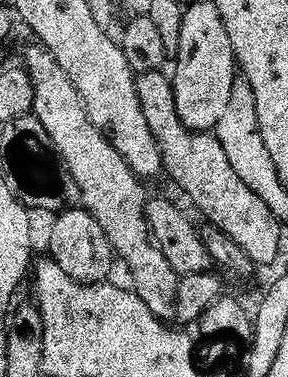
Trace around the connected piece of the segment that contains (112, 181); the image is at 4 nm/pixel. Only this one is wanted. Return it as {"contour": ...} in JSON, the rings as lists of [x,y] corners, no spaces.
{"contour":[[[33,46],[26,52],[25,71],[30,77],[30,86],[34,94],[34,108],[32,114],[44,126],[48,134],[51,145],[58,157],[62,159],[66,169],[72,174],[72,178],[78,187],[81,207],[100,222],[104,234],[110,240],[110,245],[115,250],[117,259],[126,263],[126,268],[130,271],[130,280],[133,292],[148,306],[155,319],[166,322],[169,316],[173,317],[178,303],[178,282],[179,275],[168,266],[167,259],[159,250],[157,244],[150,238],[150,230],[146,226],[146,206],[148,195],[142,187],[143,181],[132,171],[120,158],[120,154],[114,149],[106,137],[96,130],[96,126],[90,124],[90,119],[86,117],[86,111],[82,109],[82,102],[78,99],[78,91],[72,86],[68,74],[60,70],[60,66],[52,59],[49,52],[41,46]]]}

